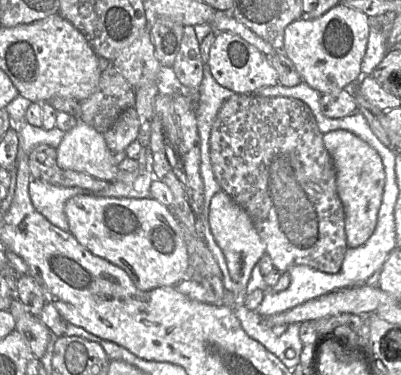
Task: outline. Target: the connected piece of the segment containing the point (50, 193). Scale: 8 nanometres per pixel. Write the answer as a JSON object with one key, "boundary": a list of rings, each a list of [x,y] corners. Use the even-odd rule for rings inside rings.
{"boundary":[[[32,179],[29,183],[29,195],[34,208],[51,224],[64,230],[69,230],[69,224],[64,212],[66,202],[76,195],[90,195],[97,191],[85,190],[79,187],[60,187]]]}

